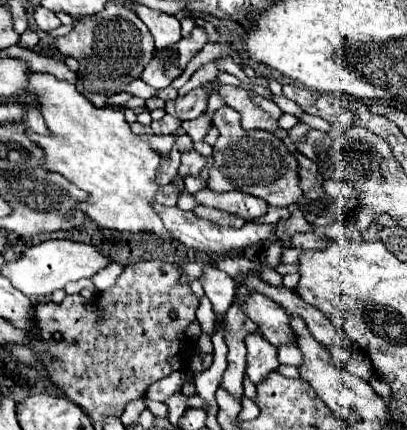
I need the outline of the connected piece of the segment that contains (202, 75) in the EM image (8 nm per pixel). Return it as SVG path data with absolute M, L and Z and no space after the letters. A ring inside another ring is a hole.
M216 61L209 62L197 70L193 76L188 80L187 84L178 90L178 95L183 96L192 89L198 88L205 83L213 82L217 78L217 74L221 71L216 65Z

